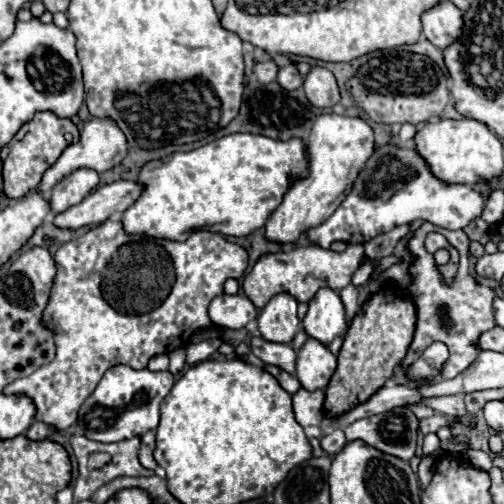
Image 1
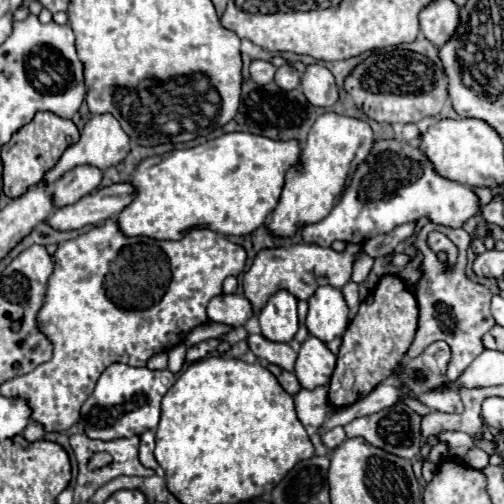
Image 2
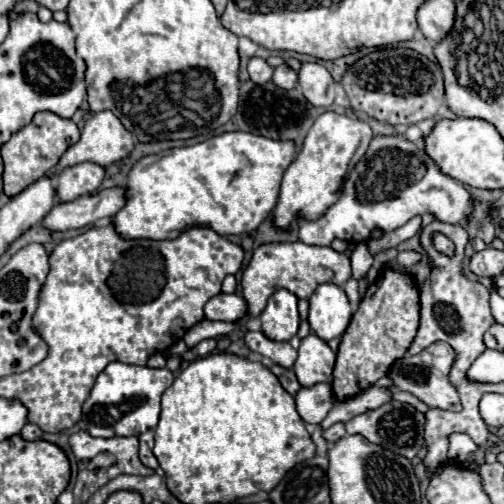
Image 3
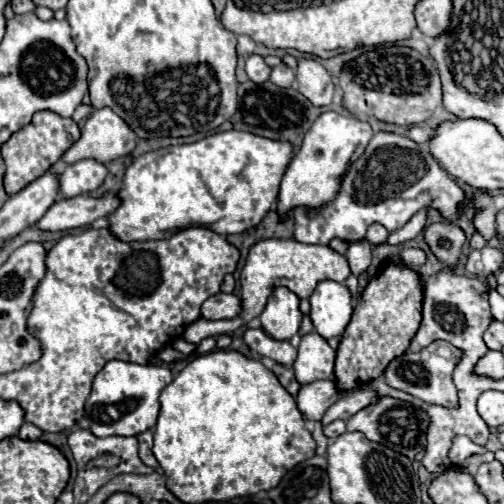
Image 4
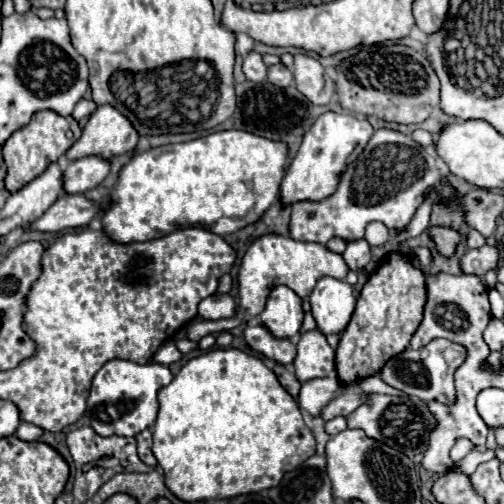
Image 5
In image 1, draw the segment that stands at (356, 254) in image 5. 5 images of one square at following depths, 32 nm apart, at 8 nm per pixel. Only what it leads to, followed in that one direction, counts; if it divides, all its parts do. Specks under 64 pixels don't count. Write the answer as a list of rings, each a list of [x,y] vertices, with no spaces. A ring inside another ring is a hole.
[[[368,260],[368,262],[364,262],[364,264],[356,270],[356,274],[354,274],[354,278],[352,278],[352,284],[354,284],[356,288],[362,286],[362,284],[366,284],[368,278],[370,278],[370,274],[372,274],[372,262]]]

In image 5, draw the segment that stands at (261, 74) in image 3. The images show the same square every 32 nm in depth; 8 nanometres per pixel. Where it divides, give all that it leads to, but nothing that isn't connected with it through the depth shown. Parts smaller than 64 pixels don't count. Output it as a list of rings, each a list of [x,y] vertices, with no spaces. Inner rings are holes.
[[[250,52],[246,58],[244,58],[244,74],[248,80],[260,84],[268,78],[268,66],[262,62],[262,56],[258,52]]]

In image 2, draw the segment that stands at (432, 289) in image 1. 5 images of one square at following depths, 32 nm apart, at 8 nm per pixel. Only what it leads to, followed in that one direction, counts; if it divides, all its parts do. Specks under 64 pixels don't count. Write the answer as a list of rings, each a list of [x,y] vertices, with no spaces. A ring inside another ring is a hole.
[[[438,224],[422,226],[420,232],[416,234],[414,246],[422,254],[422,266],[420,266],[422,278],[412,288],[412,292],[416,296],[416,302],[418,302],[420,316],[418,316],[416,338],[410,346],[410,350],[408,350],[408,358],[416,358],[432,342],[444,340],[452,350],[452,358],[450,358],[450,364],[448,364],[448,370],[446,370],[446,378],[456,380],[470,366],[470,362],[484,350],[480,340],[482,340],[484,332],[488,332],[496,324],[494,318],[492,318],[492,312],[490,312],[492,292],[486,286],[470,280],[468,274],[466,274],[466,252],[468,252],[468,246],[470,246],[470,236],[462,228],[444,228],[444,226],[438,226]],[[432,230],[438,230],[438,232],[446,234],[458,248],[458,262],[456,262],[456,268],[450,274],[444,272],[444,264],[438,262],[436,254],[426,246],[426,236]]]

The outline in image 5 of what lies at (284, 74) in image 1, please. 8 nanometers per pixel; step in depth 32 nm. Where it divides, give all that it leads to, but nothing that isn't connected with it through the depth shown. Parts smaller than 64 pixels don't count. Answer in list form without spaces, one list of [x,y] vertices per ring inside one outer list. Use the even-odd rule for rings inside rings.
[[[276,64],[276,66],[270,66],[270,72],[268,72],[268,80],[276,86],[290,86],[294,82],[294,74],[284,66],[284,64]]]

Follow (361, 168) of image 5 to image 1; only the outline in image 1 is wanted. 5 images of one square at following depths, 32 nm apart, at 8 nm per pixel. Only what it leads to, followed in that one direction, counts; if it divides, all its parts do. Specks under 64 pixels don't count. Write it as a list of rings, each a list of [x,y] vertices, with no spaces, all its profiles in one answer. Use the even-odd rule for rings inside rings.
[[[386,144],[374,150],[346,200],[326,222],[312,228],[308,238],[322,248],[330,248],[336,240],[364,244],[378,234],[390,232],[396,226],[410,224],[414,220],[428,220],[434,226],[448,230],[462,230],[472,220],[482,216],[484,206],[484,196],[472,186],[440,184],[440,180],[428,172],[428,166],[414,148]]]

